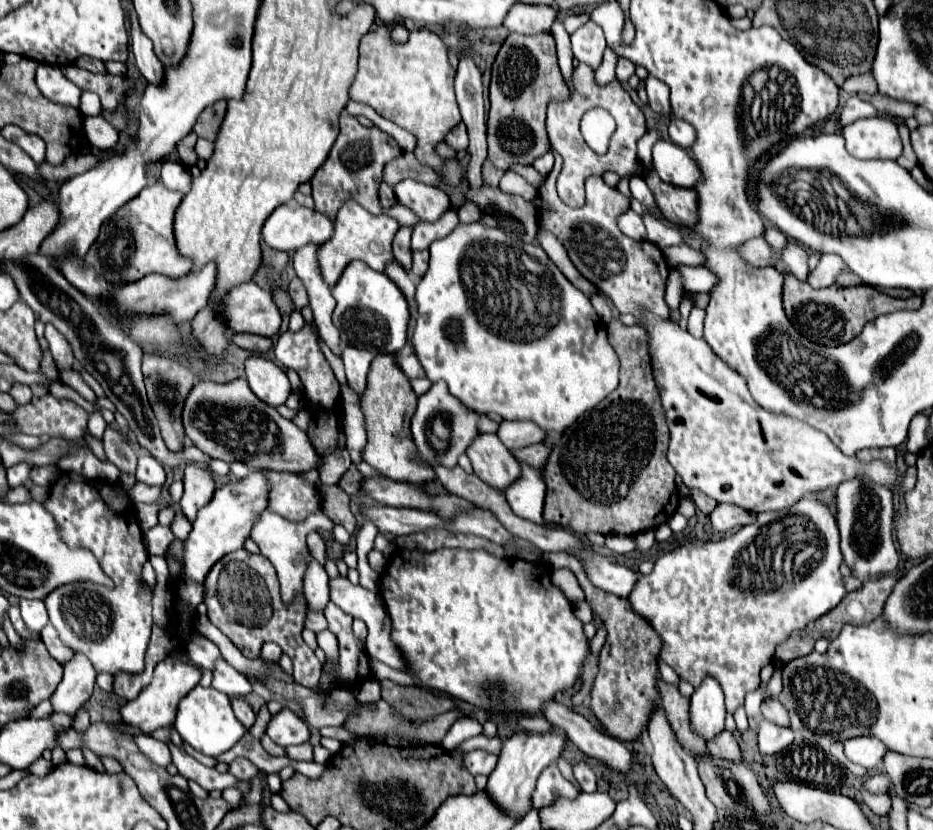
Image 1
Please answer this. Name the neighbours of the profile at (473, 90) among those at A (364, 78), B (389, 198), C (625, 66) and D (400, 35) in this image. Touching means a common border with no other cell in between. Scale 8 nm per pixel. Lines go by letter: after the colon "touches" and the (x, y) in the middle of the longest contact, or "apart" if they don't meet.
A: touches (456, 97)
B: apart
C: apart
D: apart

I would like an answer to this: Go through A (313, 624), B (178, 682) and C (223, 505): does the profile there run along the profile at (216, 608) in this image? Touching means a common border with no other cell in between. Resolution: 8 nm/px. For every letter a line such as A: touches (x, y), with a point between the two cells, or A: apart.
A: touches (305, 615)
B: apart
C: touches (217, 562)

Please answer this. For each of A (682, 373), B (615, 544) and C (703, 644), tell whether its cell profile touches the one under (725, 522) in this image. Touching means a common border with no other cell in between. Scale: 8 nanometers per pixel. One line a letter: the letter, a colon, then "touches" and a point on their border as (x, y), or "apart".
A: touches (738, 505)
B: apart
C: touches (749, 523)

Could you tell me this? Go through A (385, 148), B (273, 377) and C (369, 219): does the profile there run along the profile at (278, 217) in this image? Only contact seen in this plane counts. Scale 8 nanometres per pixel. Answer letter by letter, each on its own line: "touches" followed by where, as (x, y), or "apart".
A: touches (324, 213)
B: apart
C: touches (331, 236)

